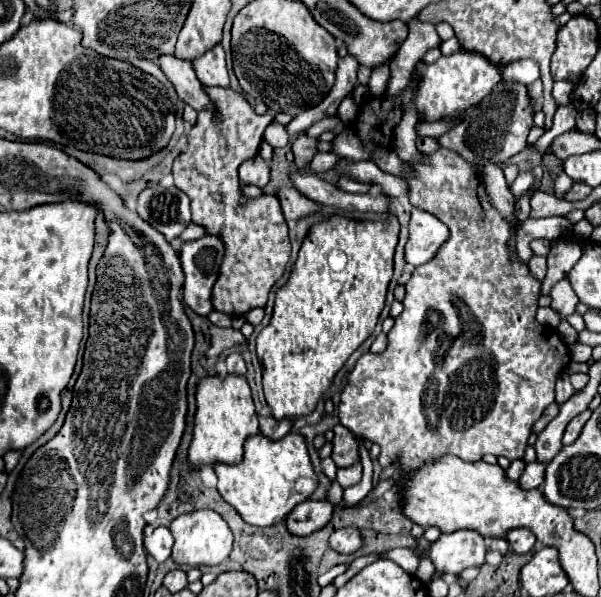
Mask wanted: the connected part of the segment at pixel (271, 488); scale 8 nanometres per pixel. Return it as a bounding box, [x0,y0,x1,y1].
[214,432,320,528]

